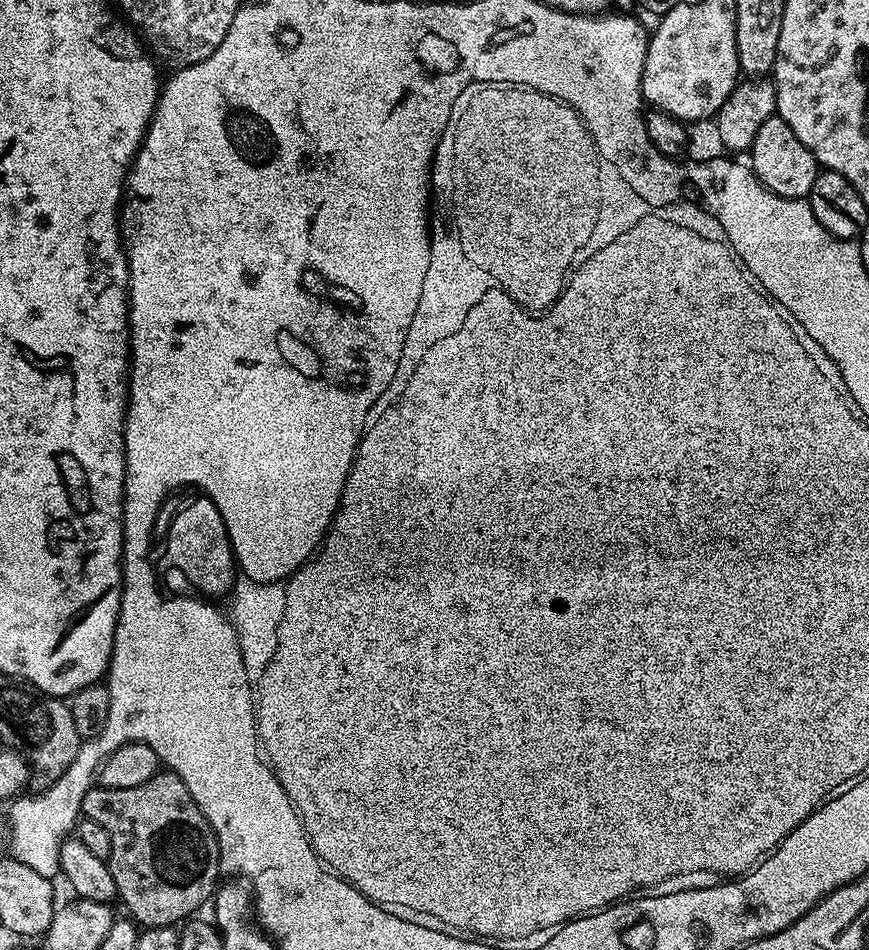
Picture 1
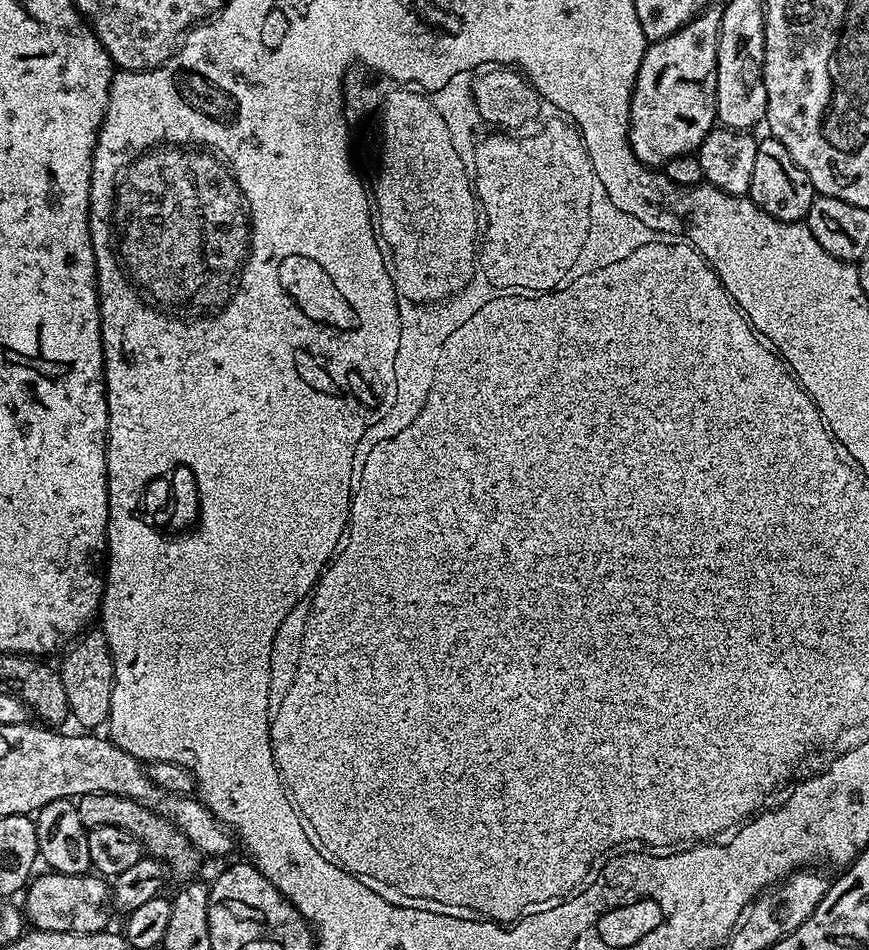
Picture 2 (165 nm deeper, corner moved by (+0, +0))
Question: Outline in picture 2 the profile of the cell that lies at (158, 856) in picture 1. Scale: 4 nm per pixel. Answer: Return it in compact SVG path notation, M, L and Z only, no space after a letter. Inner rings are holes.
M95 792L79 797L75 801L78 816L87 829L97 828L98 826L118 826L122 830L130 830L134 838L138 838L144 846L144 851L155 860L164 863L165 869L172 872L180 879L180 882L188 882L200 868L201 853L196 851L190 838L178 830L165 816L159 816L157 812L150 811L146 806L134 802L125 796L110 794L109 792Z

